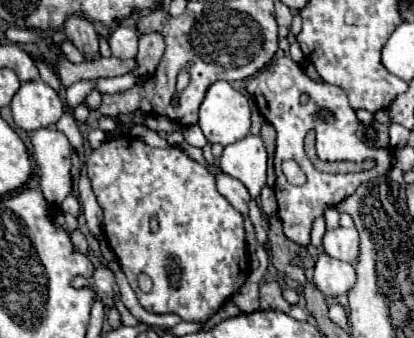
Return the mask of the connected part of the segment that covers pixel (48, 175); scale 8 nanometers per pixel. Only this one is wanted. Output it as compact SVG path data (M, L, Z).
M55 127L37 129L31 133L33 157L39 163L39 183L45 201L59 207L71 189L71 155L69 139Z

